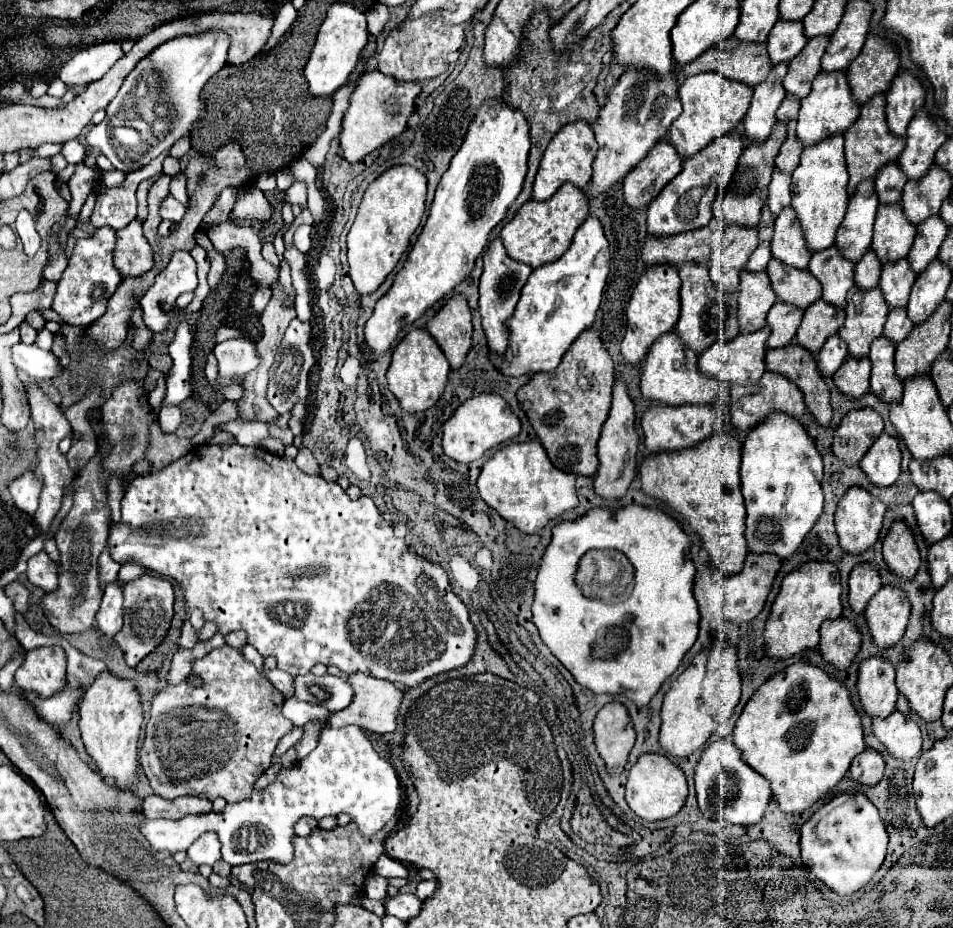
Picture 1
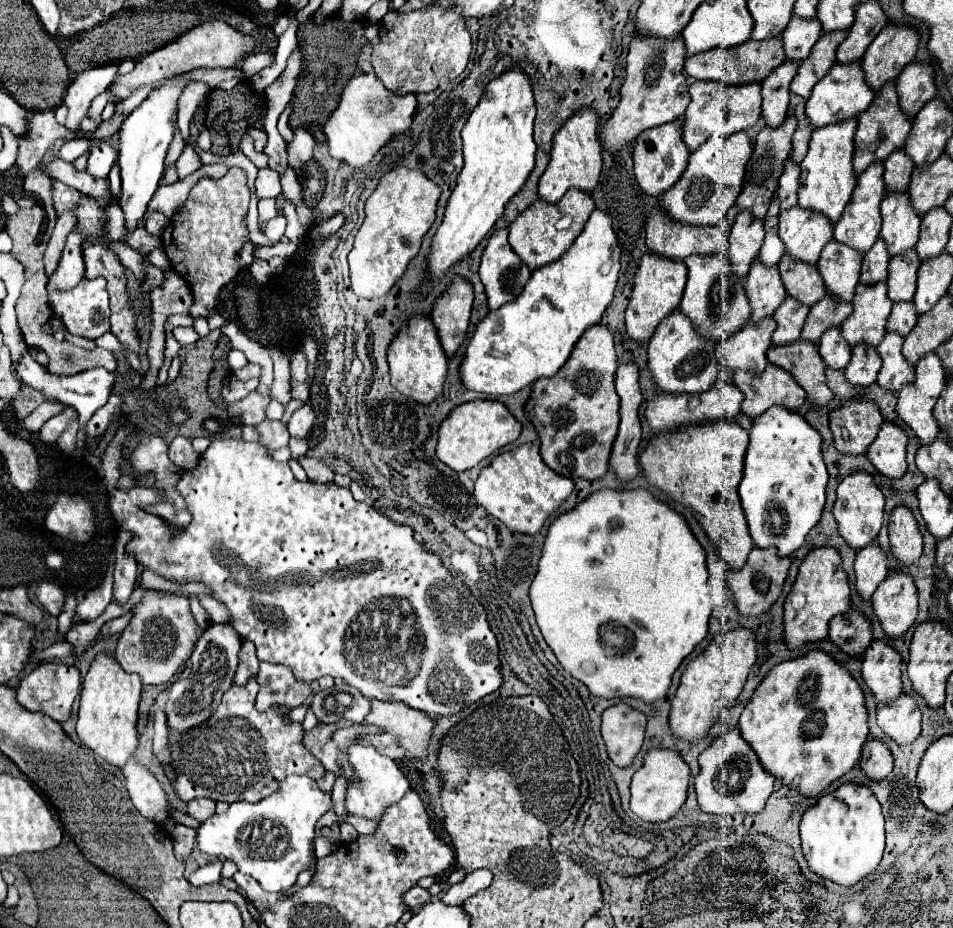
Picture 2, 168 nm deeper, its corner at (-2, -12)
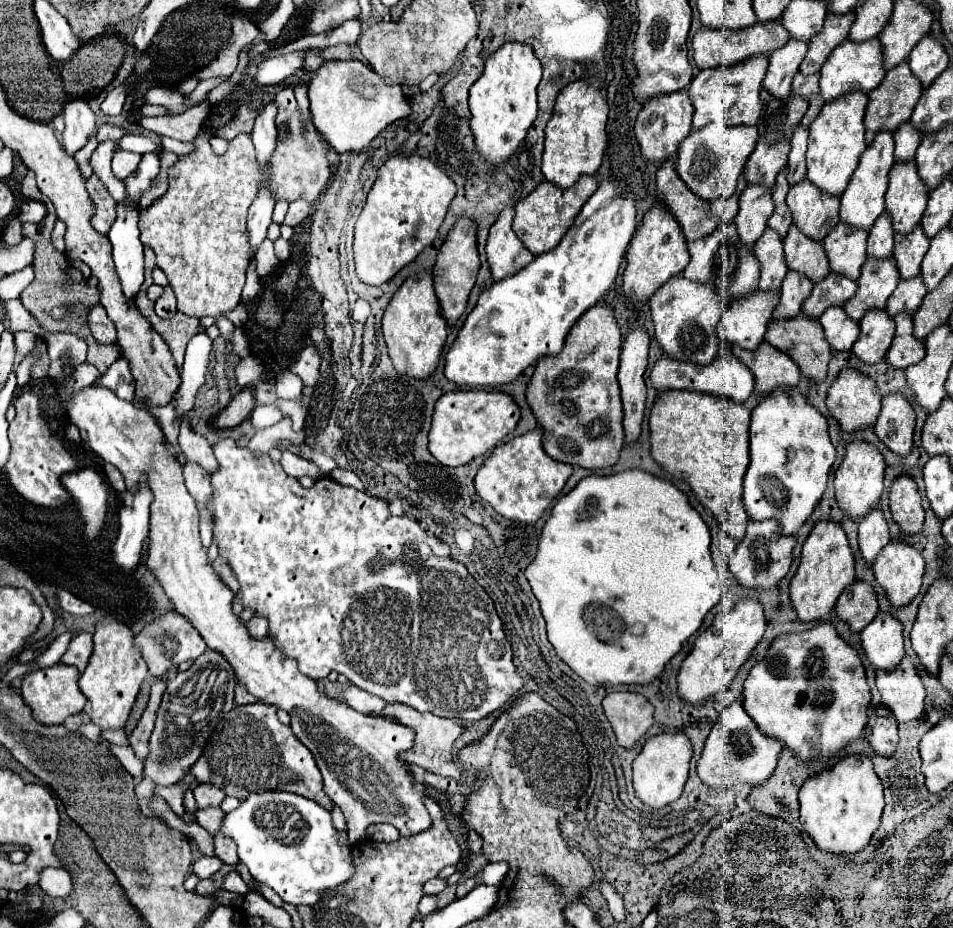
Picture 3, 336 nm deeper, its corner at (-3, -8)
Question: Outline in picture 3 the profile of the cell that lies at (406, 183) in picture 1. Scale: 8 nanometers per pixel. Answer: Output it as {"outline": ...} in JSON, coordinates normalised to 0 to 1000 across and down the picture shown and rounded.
{"outline":[[[416,166],[409,168],[397,183],[397,192],[386,207],[386,216],[374,239],[371,254],[371,282],[374,295],[380,304],[388,308],[399,308],[416,297],[424,287],[428,287],[447,265],[451,265],[460,252],[460,246],[468,233],[468,226],[478,209],[478,198],[449,170],[439,166]]]}

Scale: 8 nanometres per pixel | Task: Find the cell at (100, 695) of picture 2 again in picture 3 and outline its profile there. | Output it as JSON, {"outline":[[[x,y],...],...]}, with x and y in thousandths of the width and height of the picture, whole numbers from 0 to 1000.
{"outline":[[[107,664],[99,679],[99,703],[94,713],[84,728],[84,744],[97,761],[97,778],[107,787],[130,784],[136,763],[143,754],[147,737],[153,731],[153,716],[141,692],[141,681],[134,672],[122,668],[120,664]]]}

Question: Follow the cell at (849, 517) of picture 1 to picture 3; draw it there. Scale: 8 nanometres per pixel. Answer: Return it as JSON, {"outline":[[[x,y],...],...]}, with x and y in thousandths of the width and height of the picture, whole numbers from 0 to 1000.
{"outline":[[[896,474],[896,476],[890,478],[888,489],[886,489],[886,496],[879,502],[877,515],[875,515],[875,522],[877,522],[877,539],[879,539],[881,547],[886,550],[886,554],[890,558],[900,560],[917,543],[921,543],[921,539],[925,534],[925,528],[928,528],[928,504],[930,504],[928,491],[923,489],[923,485],[917,478],[900,476],[900,474]]]}

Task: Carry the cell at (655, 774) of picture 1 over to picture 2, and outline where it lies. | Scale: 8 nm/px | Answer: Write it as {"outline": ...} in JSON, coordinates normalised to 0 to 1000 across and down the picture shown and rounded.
{"outline":[[[683,808],[677,813],[675,825],[662,841],[662,873],[677,886],[700,886],[706,881],[721,862],[723,825],[706,808]]]}

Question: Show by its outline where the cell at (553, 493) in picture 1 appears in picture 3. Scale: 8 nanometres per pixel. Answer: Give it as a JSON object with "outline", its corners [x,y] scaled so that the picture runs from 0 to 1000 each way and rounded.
{"outline":[[[562,461],[558,466],[541,470],[531,478],[520,481],[502,506],[497,522],[502,534],[508,537],[523,554],[535,560],[560,565],[569,556],[569,552],[579,543],[579,539],[588,532],[598,511],[598,500],[586,498],[571,487],[569,461]]]}

